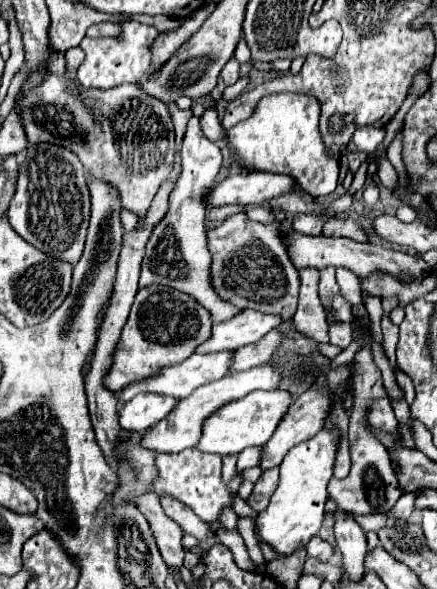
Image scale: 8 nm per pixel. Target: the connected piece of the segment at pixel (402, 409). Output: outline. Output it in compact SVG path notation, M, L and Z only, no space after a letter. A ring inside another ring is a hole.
M402 398L402 400L392 400L392 408L394 408L394 414L398 418L398 422L408 422L410 418L410 410L408 410L408 402Z

